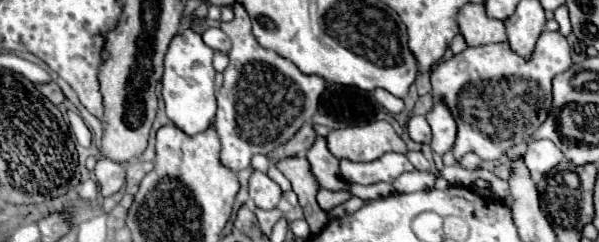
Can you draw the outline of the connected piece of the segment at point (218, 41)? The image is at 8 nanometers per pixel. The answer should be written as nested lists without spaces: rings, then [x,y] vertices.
[[[207,28],[203,32],[203,42],[213,48],[213,50],[221,50],[221,52],[229,52],[231,42],[227,38],[227,34],[221,28]]]

